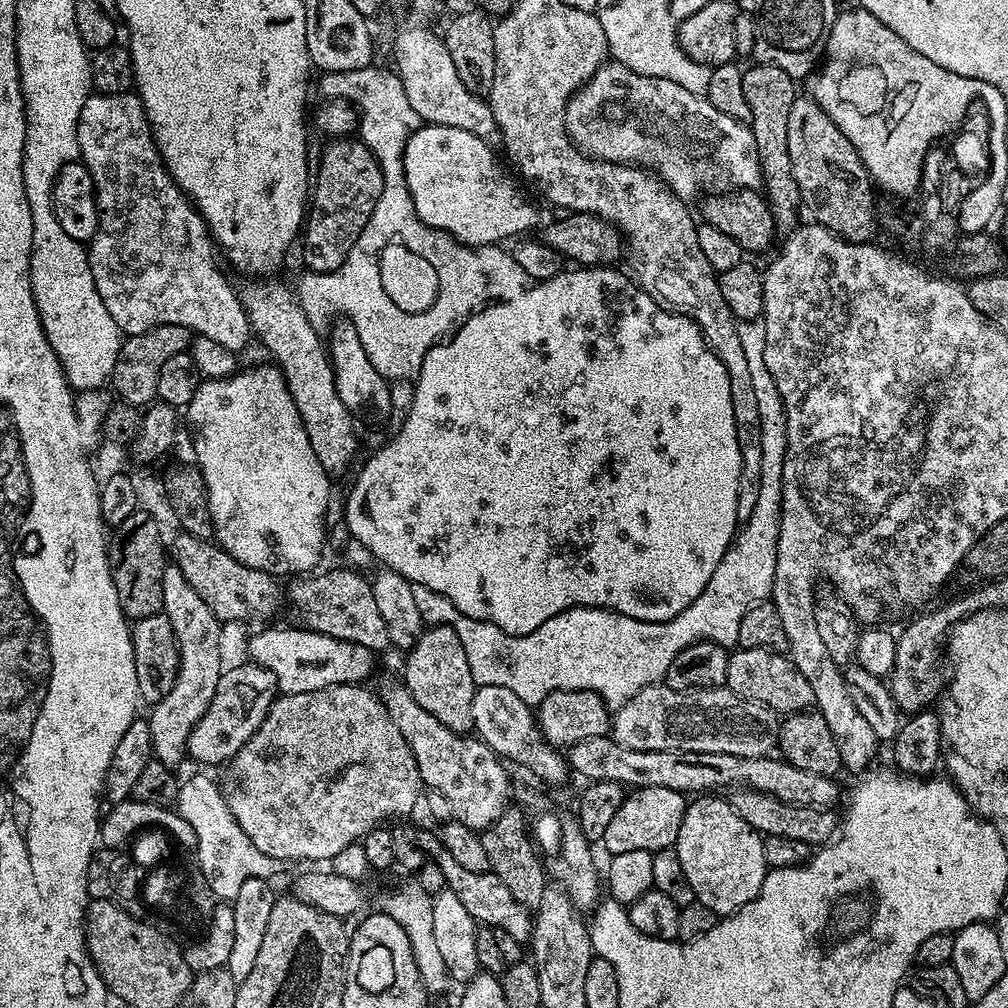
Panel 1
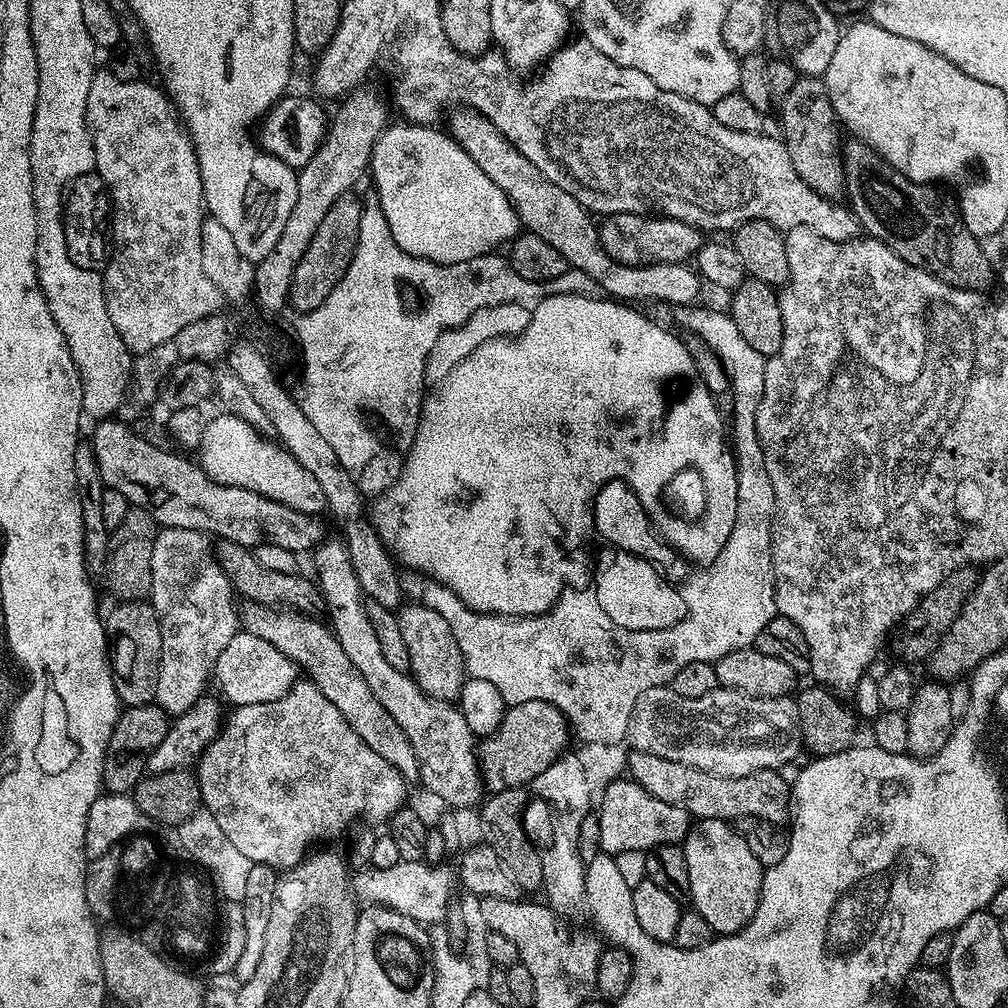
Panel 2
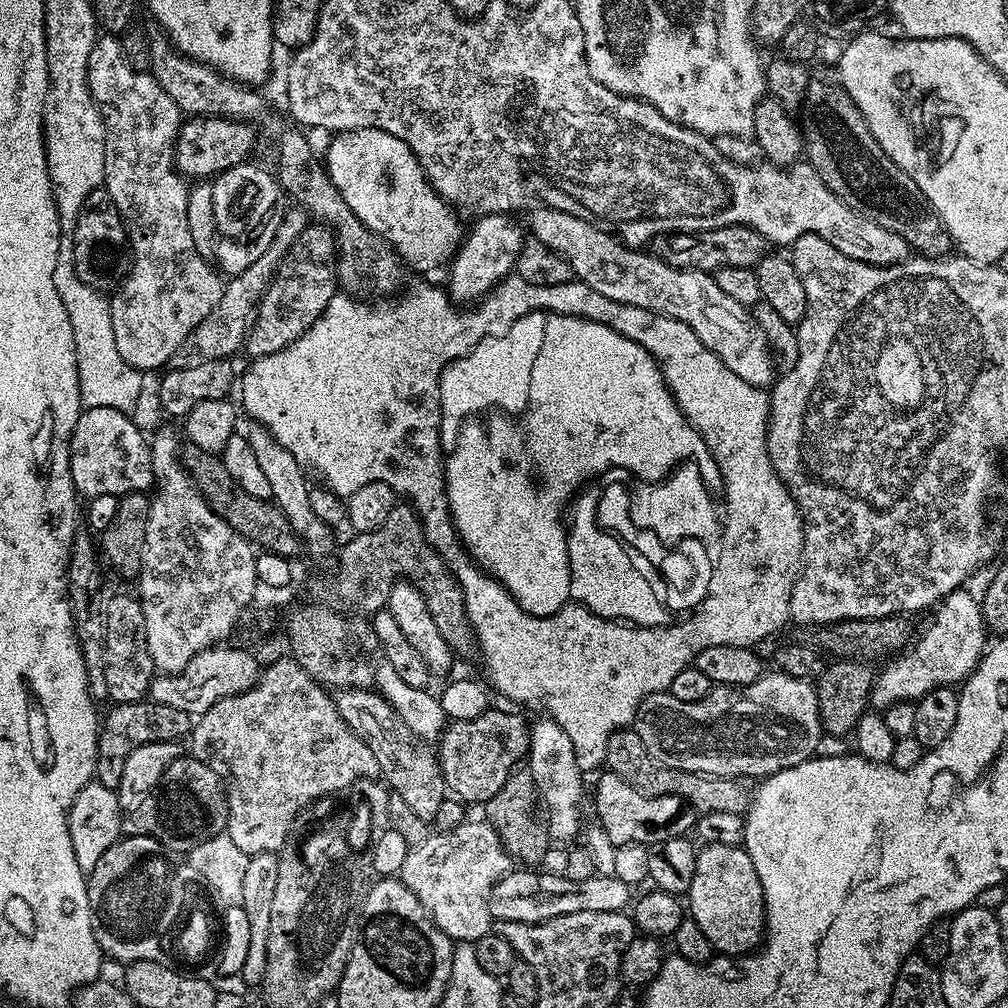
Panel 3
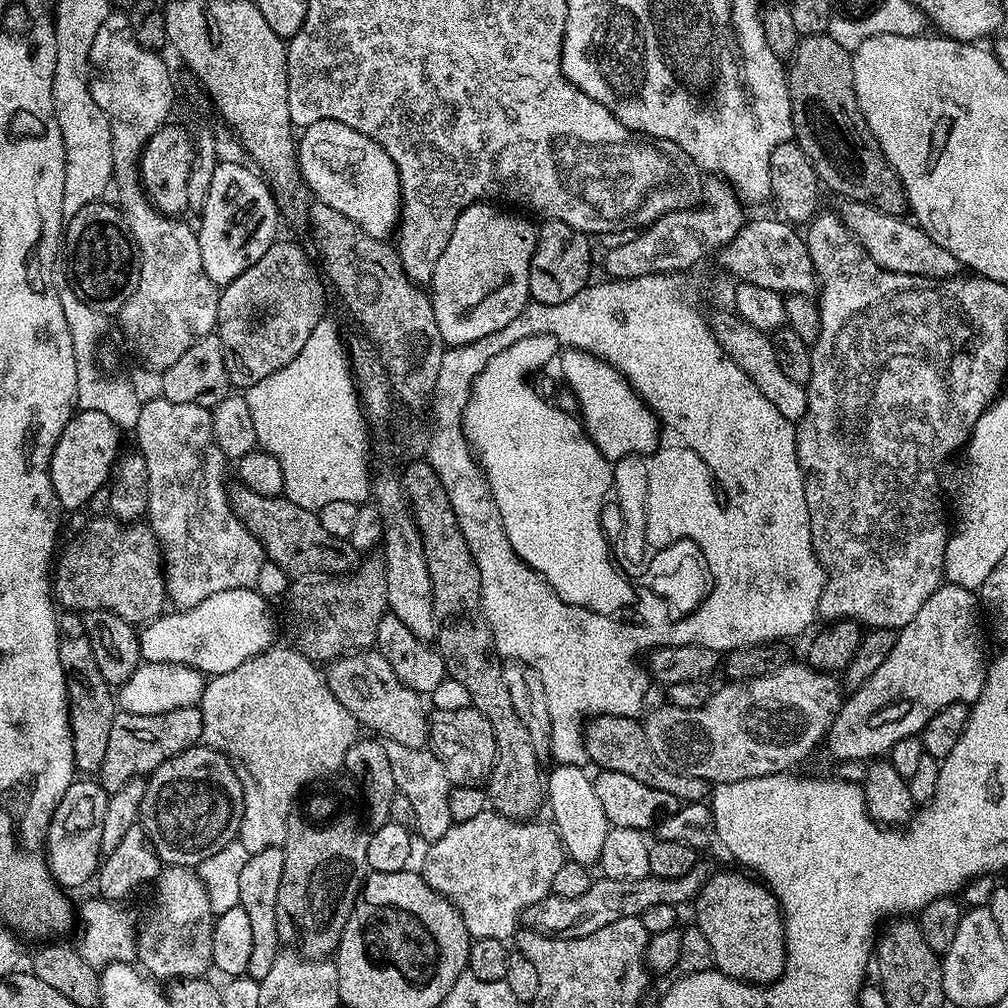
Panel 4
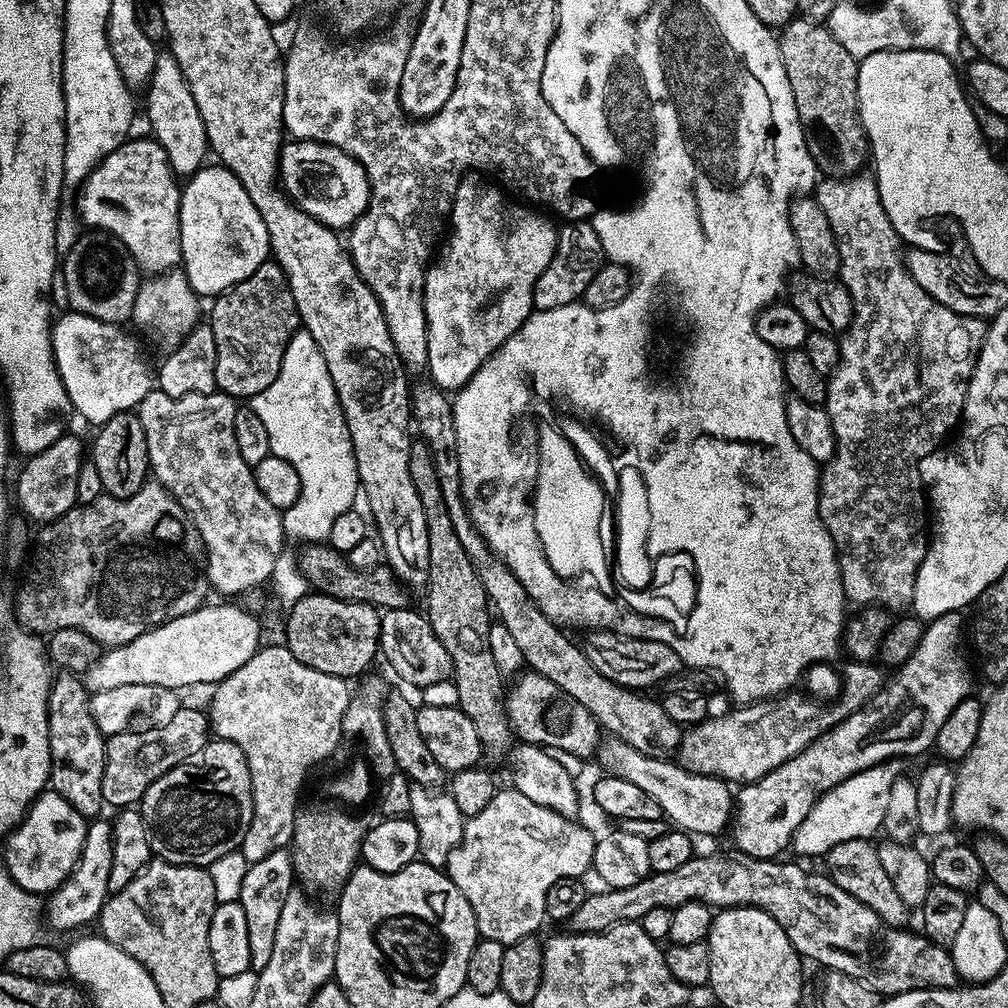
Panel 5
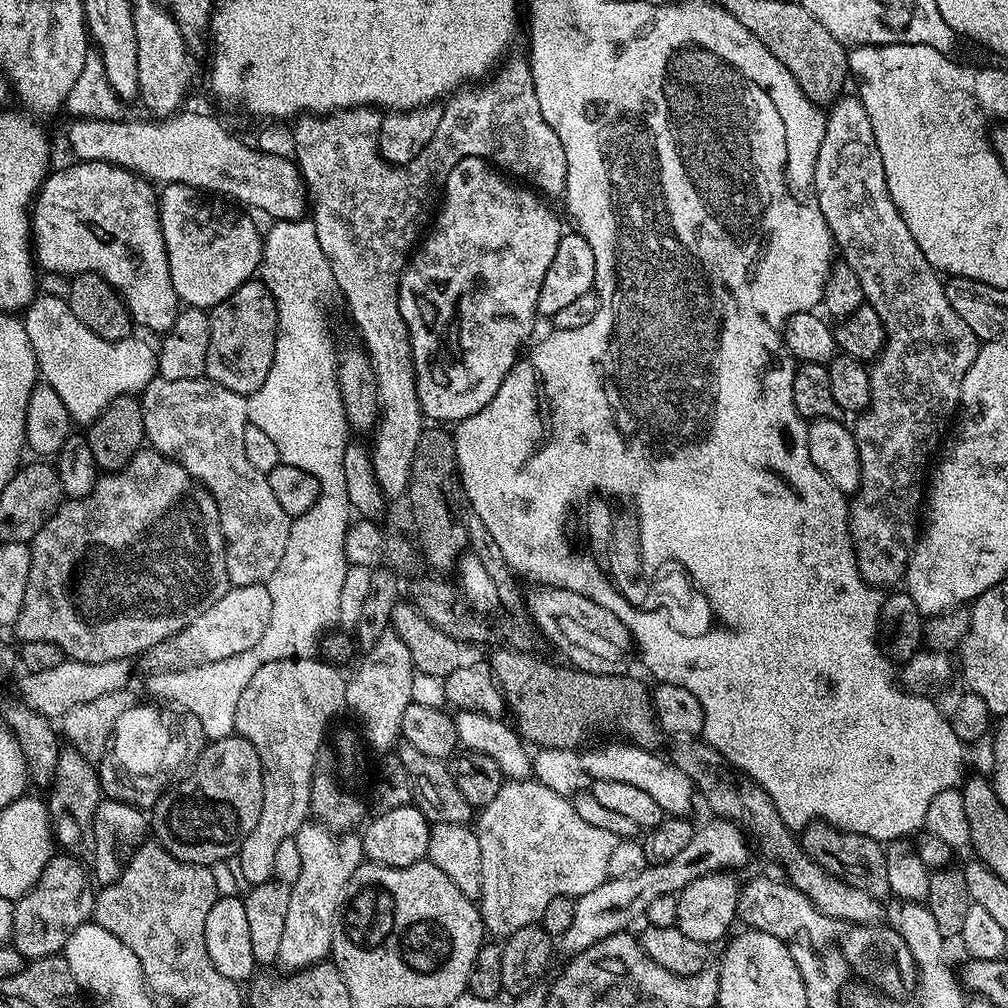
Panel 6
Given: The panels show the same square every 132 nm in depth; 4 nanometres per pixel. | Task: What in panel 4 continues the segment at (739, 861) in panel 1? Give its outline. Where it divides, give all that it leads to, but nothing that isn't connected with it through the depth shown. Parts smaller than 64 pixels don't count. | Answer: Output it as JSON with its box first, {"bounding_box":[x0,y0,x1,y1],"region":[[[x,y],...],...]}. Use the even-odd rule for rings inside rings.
{"bounding_box":[694,872,786,984],"region":[[[740,872],[709,875],[694,901],[694,924],[706,934],[706,942],[710,942],[715,971],[749,984],[773,984],[784,973],[786,962],[784,917],[771,887]]]}

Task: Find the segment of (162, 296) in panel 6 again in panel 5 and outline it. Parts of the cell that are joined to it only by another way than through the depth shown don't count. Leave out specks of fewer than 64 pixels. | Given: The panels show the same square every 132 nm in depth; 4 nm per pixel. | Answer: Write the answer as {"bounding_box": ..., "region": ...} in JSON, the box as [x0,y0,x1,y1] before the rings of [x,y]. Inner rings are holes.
{"bounding_box":[78,138,182,274],"region":[[[129,138],[125,140],[85,178],[78,192],[80,195],[78,216],[83,223],[84,220],[88,223],[89,229],[109,232],[112,236],[118,237],[126,246],[126,250],[130,250],[130,254],[135,258],[137,265],[145,273],[159,274],[171,272],[181,263],[180,193],[182,184],[170,166],[166,150],[155,138],[147,139]]]}

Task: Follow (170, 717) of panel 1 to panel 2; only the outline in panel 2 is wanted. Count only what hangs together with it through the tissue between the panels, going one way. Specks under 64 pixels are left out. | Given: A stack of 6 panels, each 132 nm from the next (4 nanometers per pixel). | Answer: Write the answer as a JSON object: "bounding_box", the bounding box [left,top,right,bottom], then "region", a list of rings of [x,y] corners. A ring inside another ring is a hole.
{"bounding_box":[150,528,241,718],"region":[[[160,528],[154,538],[154,550],[150,554],[150,578],[150,603],[158,614],[158,626],[162,630],[162,654],[158,662],[158,686],[154,703],[169,717],[175,718],[190,710],[194,702],[205,695],[207,688],[204,687],[209,687],[212,665],[241,627],[237,597],[232,583],[216,560],[213,541],[198,530]]]}

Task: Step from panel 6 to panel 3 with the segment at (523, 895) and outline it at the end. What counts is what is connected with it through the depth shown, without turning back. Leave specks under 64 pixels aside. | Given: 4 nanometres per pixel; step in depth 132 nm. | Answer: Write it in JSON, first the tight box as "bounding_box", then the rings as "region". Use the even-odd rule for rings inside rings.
{"bounding_box":[398,822,513,942],"region":[[[465,822],[453,832],[436,832],[417,848],[409,848],[398,879],[422,902],[433,922],[451,940],[474,942],[493,931],[488,899],[493,886],[513,868],[512,857],[488,823]]]}

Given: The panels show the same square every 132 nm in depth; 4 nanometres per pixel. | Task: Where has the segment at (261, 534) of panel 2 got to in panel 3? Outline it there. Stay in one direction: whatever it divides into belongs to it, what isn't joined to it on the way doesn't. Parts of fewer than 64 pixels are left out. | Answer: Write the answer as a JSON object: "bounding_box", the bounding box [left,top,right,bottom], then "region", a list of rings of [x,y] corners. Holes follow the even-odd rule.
{"bounding_box":[70,406,155,497],"region":[[[110,406],[81,411],[70,438],[70,478],[81,497],[147,493],[155,485],[152,449],[132,419],[129,413],[110,410]]]}

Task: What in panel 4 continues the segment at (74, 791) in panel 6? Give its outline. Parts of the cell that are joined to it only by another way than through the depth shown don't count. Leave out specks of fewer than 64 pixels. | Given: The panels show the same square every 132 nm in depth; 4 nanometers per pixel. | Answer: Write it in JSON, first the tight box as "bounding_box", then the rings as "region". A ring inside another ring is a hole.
{"bounding_box":[58,610,118,774],"region":[[[64,610],[59,613],[61,641],[58,654],[62,658],[64,677],[68,687],[68,721],[72,731],[74,762],[80,774],[99,773],[102,758],[106,758],[106,745],[110,739],[110,726],[118,711],[118,700],[113,685],[102,678],[94,662],[94,650],[84,629],[84,618],[79,612]]]}

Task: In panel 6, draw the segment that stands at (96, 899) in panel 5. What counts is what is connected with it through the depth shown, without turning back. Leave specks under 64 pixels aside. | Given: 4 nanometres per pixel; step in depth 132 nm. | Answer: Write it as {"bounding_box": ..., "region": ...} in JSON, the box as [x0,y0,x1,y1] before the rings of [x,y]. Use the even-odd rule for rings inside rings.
{"bounding_box":[11,855,96,962],"region":[[[53,855],[36,885],[15,901],[11,947],[18,949],[28,962],[63,953],[70,934],[89,923],[95,910],[96,892],[89,869],[73,856]]]}

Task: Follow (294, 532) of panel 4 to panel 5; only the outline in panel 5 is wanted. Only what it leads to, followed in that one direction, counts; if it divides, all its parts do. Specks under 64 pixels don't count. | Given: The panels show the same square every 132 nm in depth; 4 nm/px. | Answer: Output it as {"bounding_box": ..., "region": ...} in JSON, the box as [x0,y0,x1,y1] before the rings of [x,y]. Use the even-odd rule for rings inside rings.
{"bounding_box":[299,542,409,610],"region":[[[321,542],[311,545],[303,557],[299,557],[300,573],[306,577],[309,585],[318,587],[323,595],[333,596],[339,600],[357,600],[363,604],[371,604],[377,610],[385,608],[409,607],[409,589],[401,584],[400,579],[392,573],[387,563],[381,562],[374,568],[358,569],[348,564],[347,555],[336,552],[327,543]]]}

